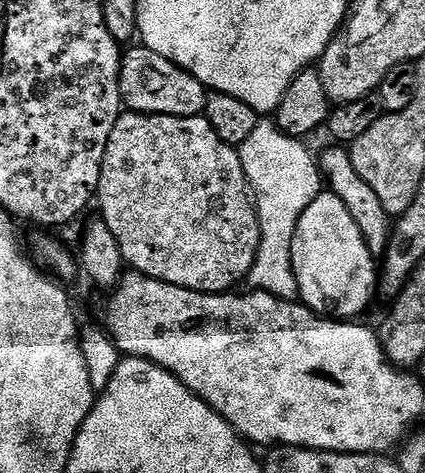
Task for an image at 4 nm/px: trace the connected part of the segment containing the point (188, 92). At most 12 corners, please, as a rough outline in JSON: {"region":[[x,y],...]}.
{"region":[[137,48],[120,63],[131,113],[203,115],[209,91],[188,70]]}

